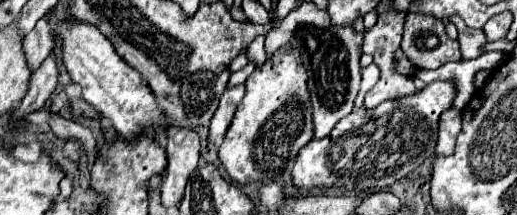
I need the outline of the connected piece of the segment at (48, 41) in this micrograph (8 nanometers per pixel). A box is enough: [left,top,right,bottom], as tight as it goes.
[22,19,54,71]

